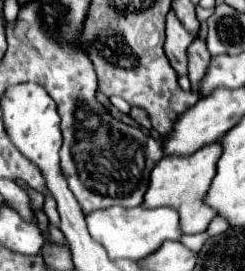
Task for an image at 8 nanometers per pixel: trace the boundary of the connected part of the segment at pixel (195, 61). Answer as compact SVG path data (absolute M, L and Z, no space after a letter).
M199 37L191 43L189 47L189 79L191 79L191 89L193 91L199 91L199 83L201 83L201 77L205 77L205 69L209 67L209 51L205 47L205 41Z

